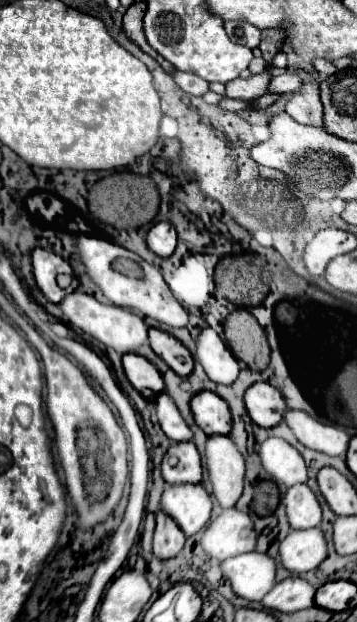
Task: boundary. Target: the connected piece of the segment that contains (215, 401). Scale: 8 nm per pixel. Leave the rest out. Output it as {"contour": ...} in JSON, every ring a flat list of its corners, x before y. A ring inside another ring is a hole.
{"contour":[[199,391,191,397,191,413,195,423,207,435,227,435,231,429,231,413,227,403,213,391]]}

